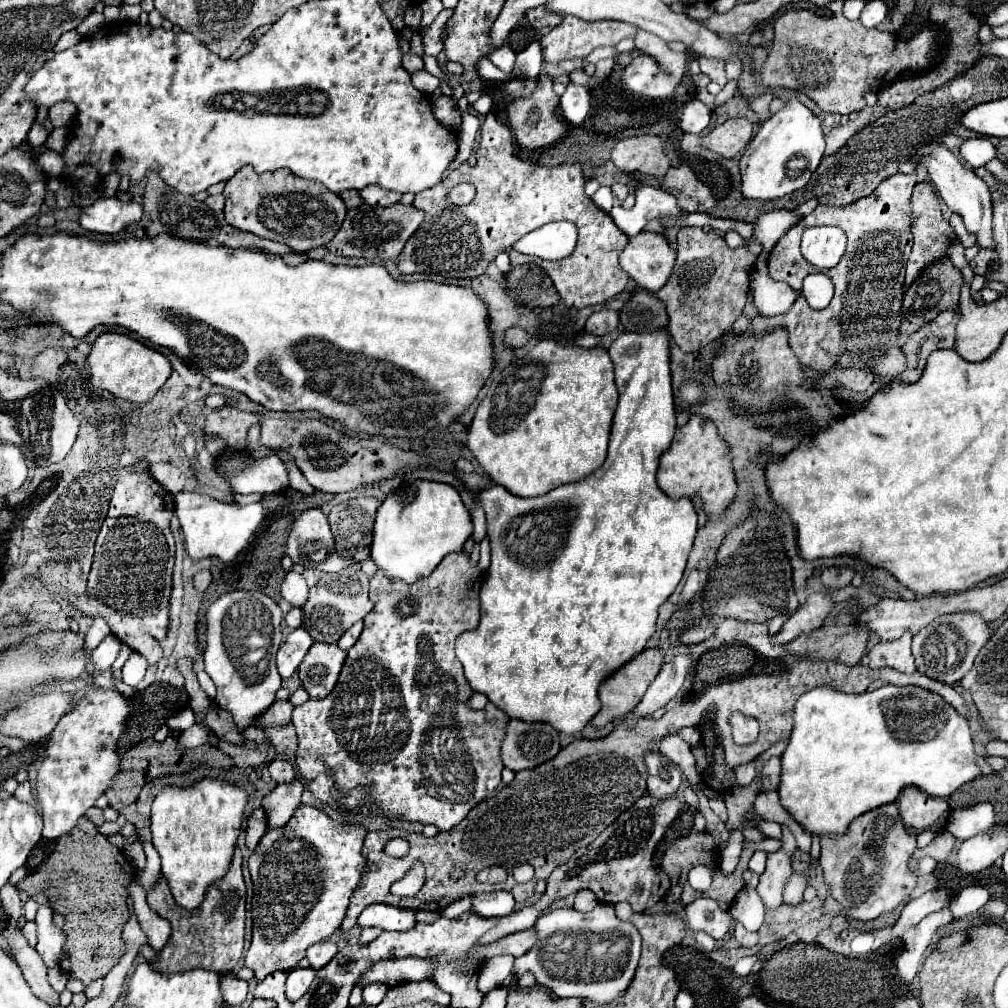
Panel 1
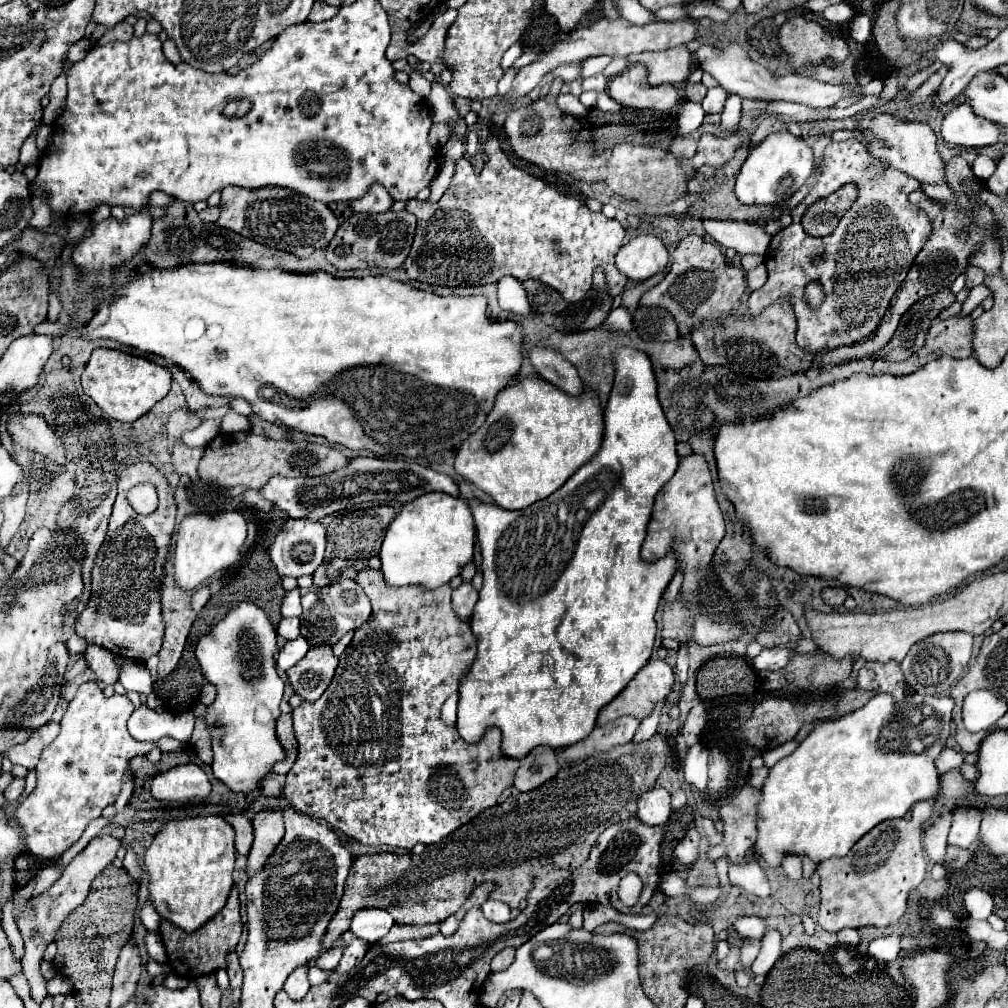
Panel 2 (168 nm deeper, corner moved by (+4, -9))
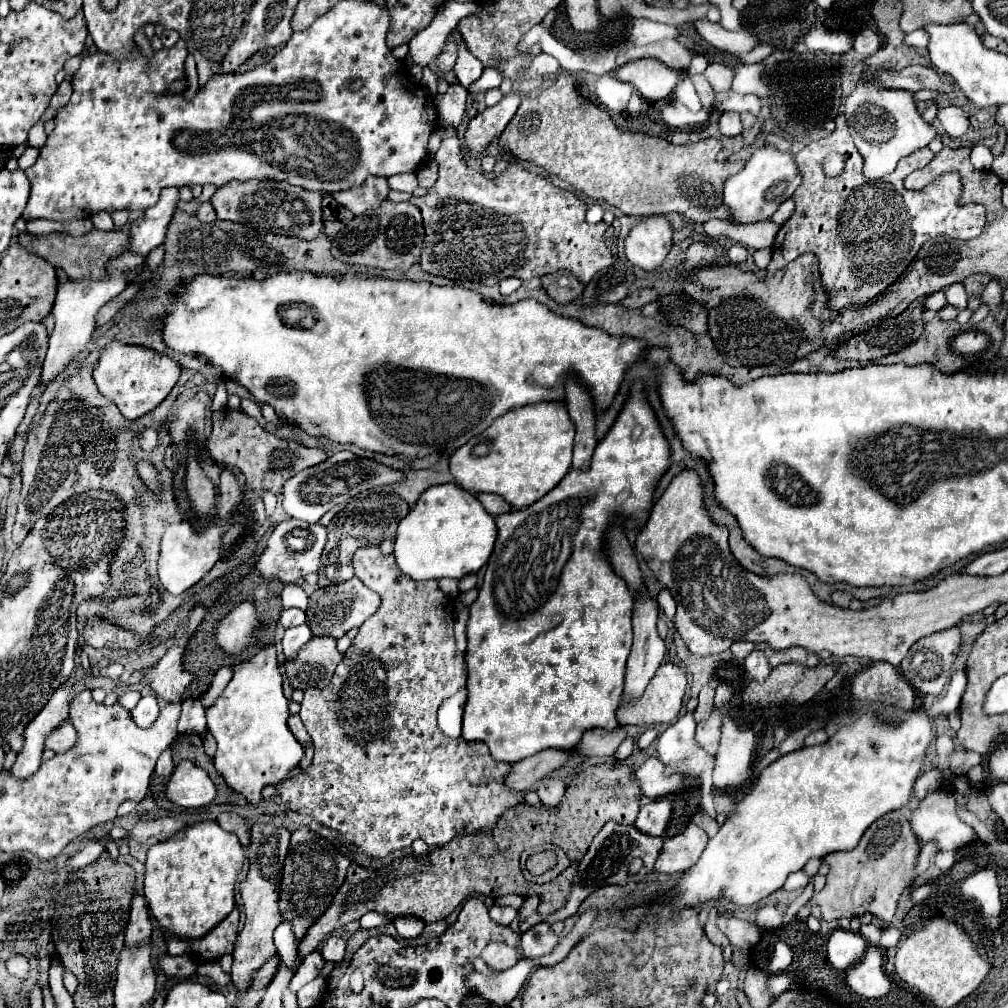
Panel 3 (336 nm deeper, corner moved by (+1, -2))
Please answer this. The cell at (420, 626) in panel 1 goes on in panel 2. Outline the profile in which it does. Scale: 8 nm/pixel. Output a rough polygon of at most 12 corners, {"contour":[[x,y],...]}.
{"contour":[[356,581],[372,617],[292,711],[288,803],[412,849],[518,759],[440,717],[474,661],[452,587]]}

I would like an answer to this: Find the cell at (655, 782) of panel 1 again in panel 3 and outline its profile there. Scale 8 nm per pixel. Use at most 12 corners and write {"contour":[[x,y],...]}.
{"contour":[[667,798],[641,806],[635,828],[651,836],[665,832],[671,802]]}

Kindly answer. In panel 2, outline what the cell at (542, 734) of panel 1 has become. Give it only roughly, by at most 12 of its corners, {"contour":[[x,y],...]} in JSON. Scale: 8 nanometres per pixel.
{"contour":[[538,745],[520,759],[518,791],[530,791],[558,773],[552,747]]}

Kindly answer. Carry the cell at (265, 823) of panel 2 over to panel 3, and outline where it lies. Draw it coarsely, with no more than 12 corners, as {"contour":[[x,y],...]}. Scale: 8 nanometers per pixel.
{"contour":[[253,824],[239,884],[245,926],[231,978],[237,992],[275,952],[289,830]]}

